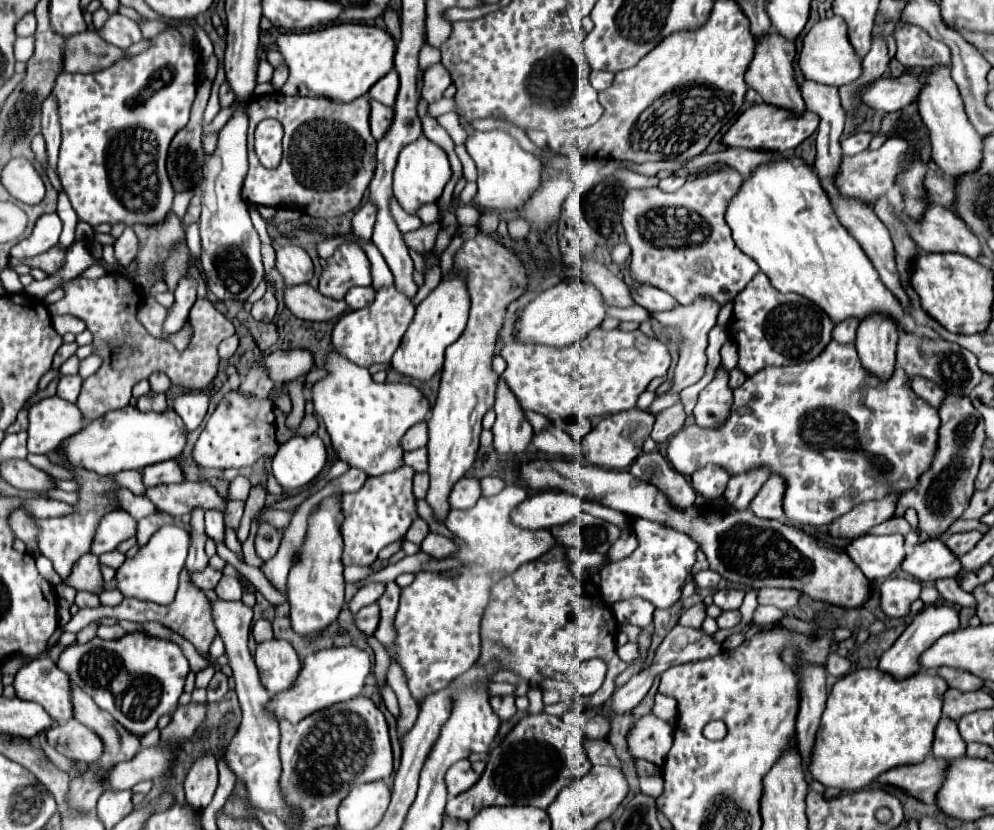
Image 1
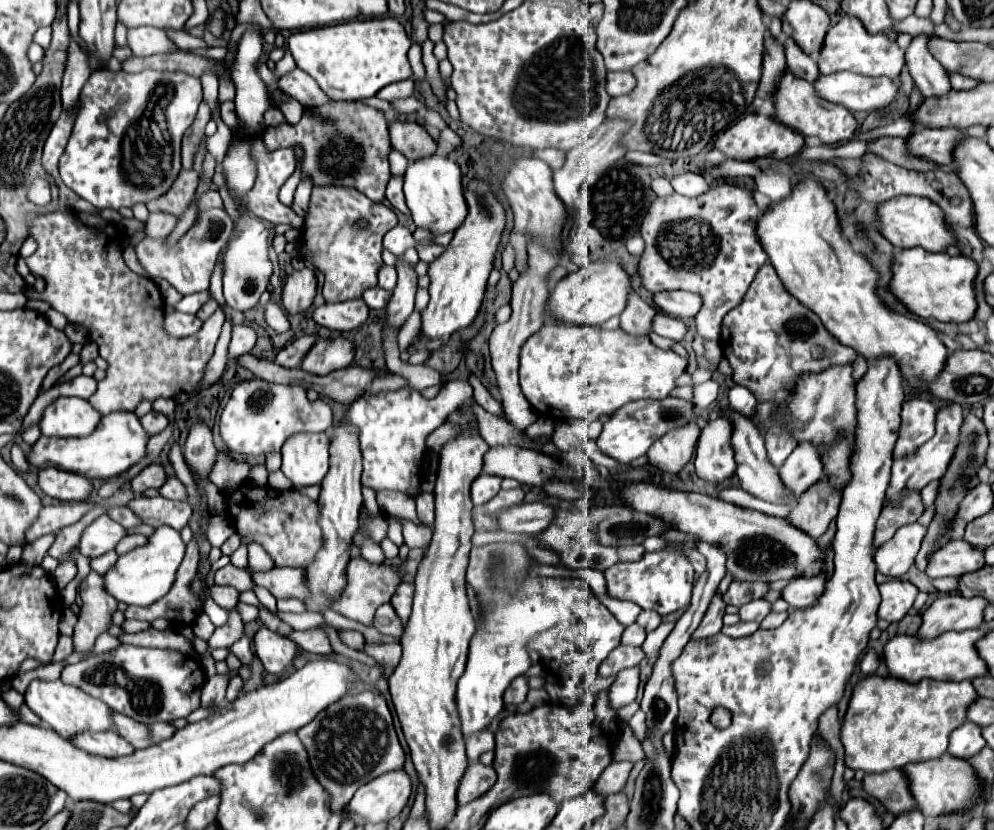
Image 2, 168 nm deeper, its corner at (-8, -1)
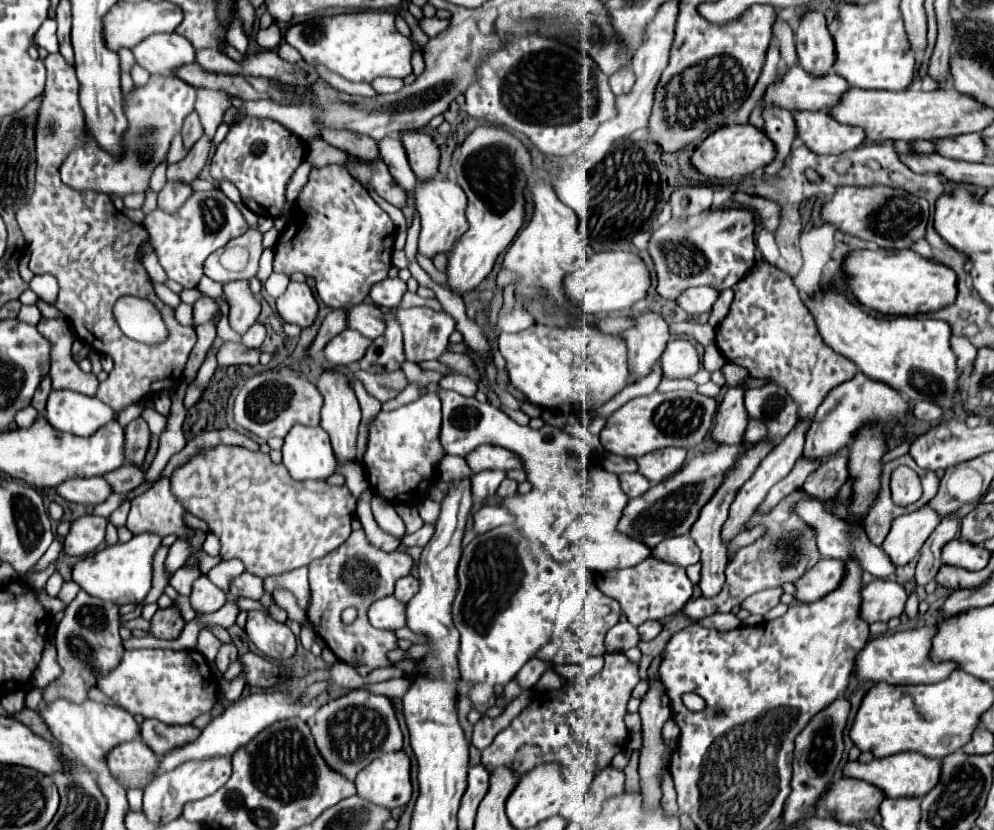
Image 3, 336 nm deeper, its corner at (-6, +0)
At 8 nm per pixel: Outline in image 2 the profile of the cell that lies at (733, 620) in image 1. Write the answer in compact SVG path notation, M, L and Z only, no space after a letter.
M765 598L751 600L749 604L739 608L741 620L755 620L755 622L761 622L769 612L771 612L771 602L767 602Z

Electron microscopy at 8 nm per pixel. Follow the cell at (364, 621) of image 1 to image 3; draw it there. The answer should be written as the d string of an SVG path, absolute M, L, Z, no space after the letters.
M391 595L377 599L369 607L369 623L377 629L389 629L389 631L405 627L405 605L397 603L397 599Z

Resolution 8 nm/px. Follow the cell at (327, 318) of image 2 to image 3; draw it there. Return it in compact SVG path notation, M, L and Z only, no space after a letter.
M359 303L347 307L347 327L359 331L361 335L375 339L385 331L385 315L373 303Z

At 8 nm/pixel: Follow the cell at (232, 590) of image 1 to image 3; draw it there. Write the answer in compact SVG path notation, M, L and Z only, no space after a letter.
M201 575L193 583L191 605L197 613L215 613L227 603L227 595L213 583L209 583L207 575Z

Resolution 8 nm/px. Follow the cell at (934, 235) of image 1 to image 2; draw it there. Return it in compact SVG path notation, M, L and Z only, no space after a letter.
M895 196L887 202L877 204L877 230L883 238L887 238L897 248L913 248L921 246L927 252L943 252L951 242L955 242L949 232L943 212L937 204L931 204L927 198L919 196Z

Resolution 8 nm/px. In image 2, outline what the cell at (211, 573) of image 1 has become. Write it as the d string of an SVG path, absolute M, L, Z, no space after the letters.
M227 564L225 568L217 570L217 574L215 574L215 584L233 586L233 588L239 590L239 592L245 592L245 590L253 590L253 588L255 588L253 578L251 578L245 570L235 568L233 564Z

